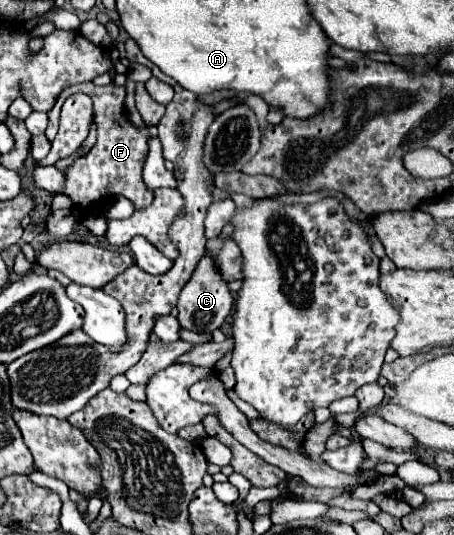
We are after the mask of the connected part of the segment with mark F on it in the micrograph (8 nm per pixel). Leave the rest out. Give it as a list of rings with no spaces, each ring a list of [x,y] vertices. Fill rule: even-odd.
[[[78,83],[74,87],[68,87],[58,97],[58,101],[52,109],[54,113],[52,115],[48,113],[48,129],[46,129],[48,141],[54,141],[58,127],[52,127],[52,125],[58,125],[58,111],[60,111],[64,99],[74,91],[82,91],[82,93],[92,97],[94,125],[98,131],[98,141],[86,157],[80,157],[78,161],[74,161],[66,169],[66,185],[62,187],[62,193],[68,195],[72,199],[74,207],[78,207],[80,211],[88,211],[92,205],[96,205],[100,201],[110,201],[116,195],[130,199],[134,203],[136,211],[146,209],[154,199],[154,191],[148,189],[144,179],[142,179],[142,169],[144,169],[144,161],[146,161],[146,153],[148,153],[150,133],[146,127],[140,131],[138,127],[134,127],[128,121],[126,109],[124,109],[124,97],[126,97],[124,87],[118,87],[114,83],[104,85],[104,87],[98,87],[94,83]]]

